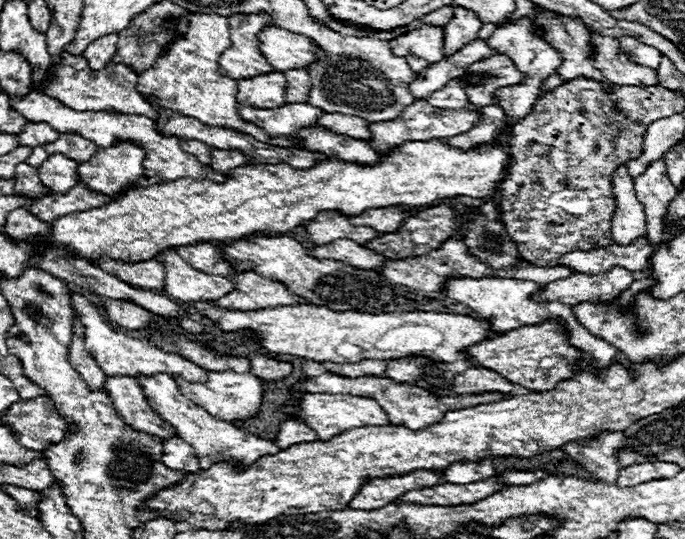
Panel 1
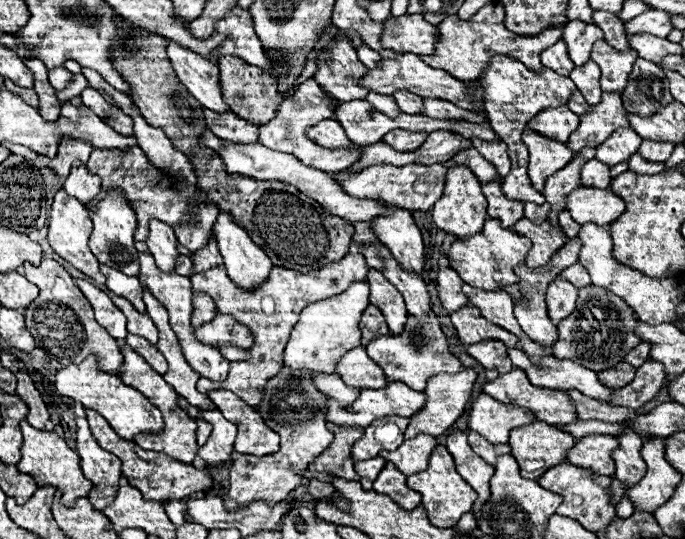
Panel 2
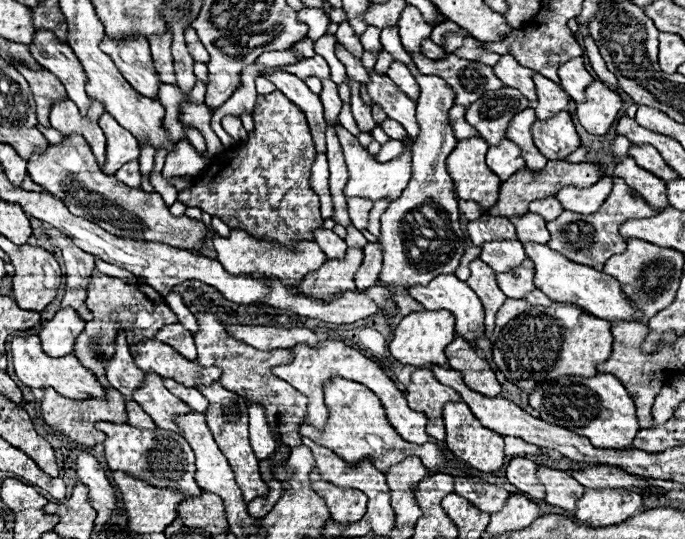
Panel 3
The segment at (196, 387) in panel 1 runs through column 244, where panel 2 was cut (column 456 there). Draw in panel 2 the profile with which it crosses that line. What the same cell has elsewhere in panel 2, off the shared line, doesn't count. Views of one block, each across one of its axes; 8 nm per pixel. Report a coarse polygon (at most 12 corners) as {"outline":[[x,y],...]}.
{"outline":[[476,372],[436,374],[404,438],[440,436],[464,412]]}

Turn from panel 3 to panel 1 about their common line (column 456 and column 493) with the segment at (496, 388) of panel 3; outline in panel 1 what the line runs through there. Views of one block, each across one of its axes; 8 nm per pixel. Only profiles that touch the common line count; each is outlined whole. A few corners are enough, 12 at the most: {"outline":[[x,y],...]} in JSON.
{"outline":[[558,322],[524,326],[466,350],[532,392],[576,374],[580,352]]}

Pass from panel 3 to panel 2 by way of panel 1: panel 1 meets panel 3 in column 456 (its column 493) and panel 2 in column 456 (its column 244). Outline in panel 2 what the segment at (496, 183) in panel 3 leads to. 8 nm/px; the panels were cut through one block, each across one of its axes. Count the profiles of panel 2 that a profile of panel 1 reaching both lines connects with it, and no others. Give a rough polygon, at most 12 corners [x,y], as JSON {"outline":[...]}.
{"outline":[[466,166],[448,168],[434,224],[460,240],[478,234],[486,198]]}

